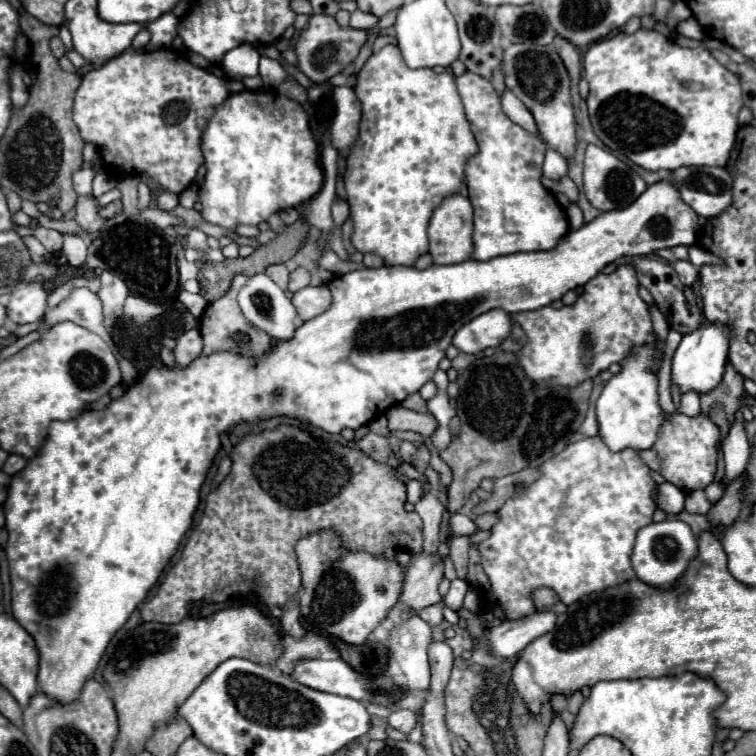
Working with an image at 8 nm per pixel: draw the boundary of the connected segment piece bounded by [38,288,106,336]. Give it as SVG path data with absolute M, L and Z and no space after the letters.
M88 288L74 290L60 306L56 306L54 310L48 310L46 322L38 330L46 330L56 322L64 322L64 320L70 320L82 328L88 328L90 332L96 332L100 336L106 334L102 326L102 302Z

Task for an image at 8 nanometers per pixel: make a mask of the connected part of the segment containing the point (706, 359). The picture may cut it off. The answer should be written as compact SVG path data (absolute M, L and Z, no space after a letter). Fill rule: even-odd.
M718 324L698 328L696 332L684 336L680 346L674 352L672 384L676 384L680 388L680 394L686 394L686 392L708 394L708 392L712 392L722 382L726 356L728 356L728 338L726 338L724 328Z

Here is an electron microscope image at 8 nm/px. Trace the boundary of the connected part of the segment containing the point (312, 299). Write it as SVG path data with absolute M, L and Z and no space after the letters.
M306 286L302 290L298 290L296 294L292 294L292 304L298 312L300 320L310 320L318 314L322 314L332 302L330 290L326 286Z

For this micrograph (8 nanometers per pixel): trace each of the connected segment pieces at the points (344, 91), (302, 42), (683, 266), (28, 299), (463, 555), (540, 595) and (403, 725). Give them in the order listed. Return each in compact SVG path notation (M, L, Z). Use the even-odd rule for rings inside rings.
M336 86L332 98L336 104L336 116L332 120L332 130L330 130L332 146L342 156L346 156L356 140L356 132L360 124L360 102L356 98L354 88L350 86Z
M312 14L310 20L308 20L308 26L300 32L298 42L294 46L294 52L296 52L296 58L298 58L296 68L306 78L310 78L314 84L322 84L322 82L330 80L332 76L340 74L344 70L344 66L352 64L364 42L366 42L366 32L364 30L340 28L338 22L334 20L334 16ZM314 52L316 52L316 58L314 58Z
M680 260L674 264L674 270L680 276L680 282L686 286L694 286L694 282L698 280L698 268L692 266L688 260Z
M26 282L18 284L8 300L8 318L16 324L36 322L46 312L48 292L42 282Z
M452 536L450 538L450 560L454 562L456 566L456 572L458 572L458 578L466 578L466 570L468 570L468 548L470 548L470 542L468 542L468 536Z
M540 588L540 590L534 592L534 604L536 604L536 608L538 608L540 612L550 610L550 608L552 608L554 604L558 604L558 602L560 602L560 598L558 598L556 592L550 590L550 588Z
M394 710L388 718L388 724L404 734L408 734L416 726L416 714L410 710Z

